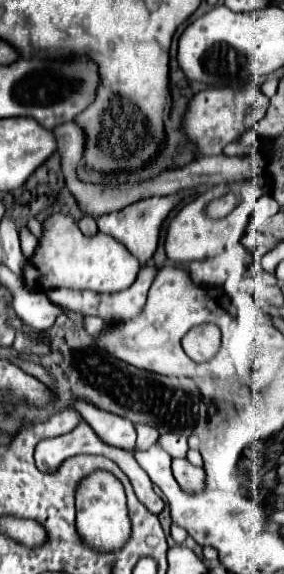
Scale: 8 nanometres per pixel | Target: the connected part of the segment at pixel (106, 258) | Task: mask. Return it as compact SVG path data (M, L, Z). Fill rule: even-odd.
M53 213L43 221L43 233L39 237L39 243L25 263L23 285L31 291L69 287L113 293L119 289L127 289L135 281L139 267L139 261L113 237L103 233L87 237L79 231L73 217L65 213Z

